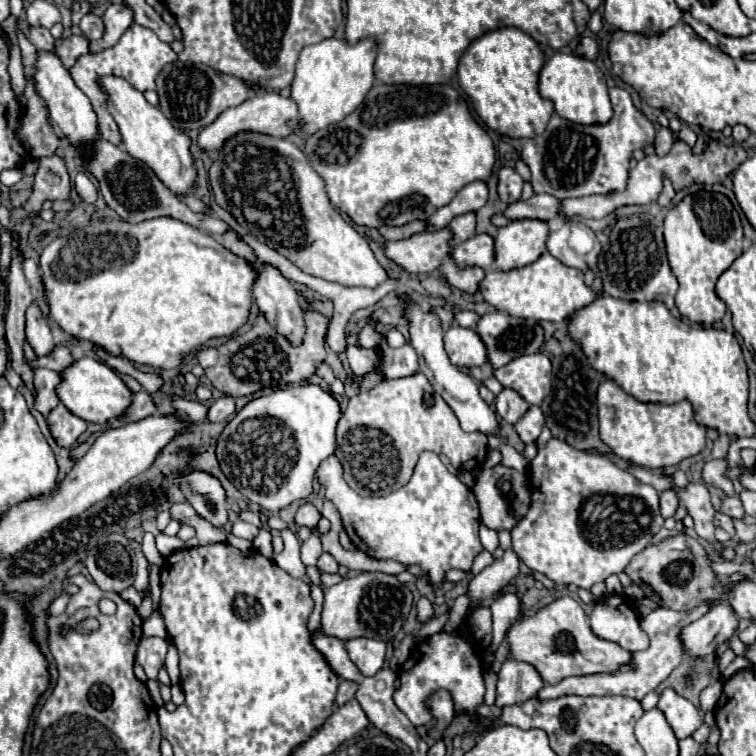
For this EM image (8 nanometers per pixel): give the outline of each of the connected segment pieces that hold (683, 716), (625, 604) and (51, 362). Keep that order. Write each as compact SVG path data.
M666 688L660 694L658 708L664 712L664 716L666 716L668 724L672 726L672 730L674 730L674 734L676 734L678 740L682 740L686 736L692 736L694 730L702 726L702 714L700 714L700 710L690 700L678 696L670 688Z
M620 594L600 598L590 614L596 636L616 642L630 652L646 650L650 646L650 640L646 640L646 632L640 628L638 618L640 616L632 602Z
M56 346L56 350L54 350L52 356L36 358L34 364L32 364L32 368L44 366L44 368L50 368L50 370L62 374L62 372L66 372L66 368L70 368L70 364L74 364L74 356L72 356L70 348L66 348L66 346Z

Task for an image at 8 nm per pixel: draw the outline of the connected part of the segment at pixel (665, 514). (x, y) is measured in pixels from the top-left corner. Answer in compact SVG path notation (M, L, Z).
M664 490L660 494L660 514L662 518L670 518L676 514L676 508L678 508L678 496L674 490Z

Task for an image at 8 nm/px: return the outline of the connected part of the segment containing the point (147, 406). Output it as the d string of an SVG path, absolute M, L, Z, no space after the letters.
M146 390L134 394L132 398L132 406L128 410L128 420L126 422L136 422L140 418L146 418L146 416L152 416L156 412L156 404L152 400L152 394L148 394Z

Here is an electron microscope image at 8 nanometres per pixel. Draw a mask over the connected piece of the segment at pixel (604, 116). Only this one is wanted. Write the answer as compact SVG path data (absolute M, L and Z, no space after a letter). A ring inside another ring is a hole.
M556 52L540 72L540 94L554 102L558 116L576 124L606 124L612 118L612 104L602 70L586 58Z

